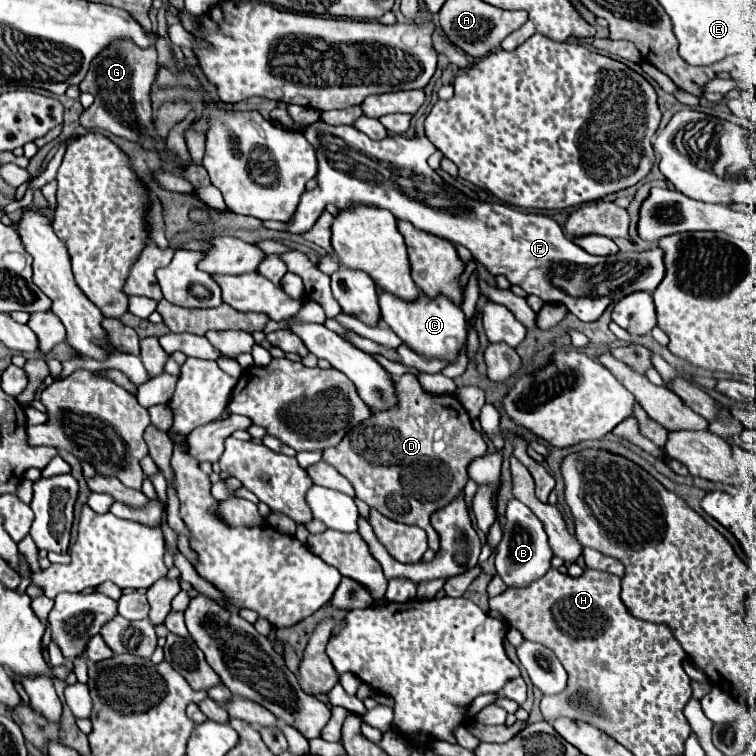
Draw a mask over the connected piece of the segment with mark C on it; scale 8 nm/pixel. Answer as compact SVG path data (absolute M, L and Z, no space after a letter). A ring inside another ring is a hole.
M384 292L380 296L380 310L382 320L400 336L400 340L424 358L440 358L452 364L458 360L460 350L466 346L466 316L458 306L450 304L450 300L426 300L426 296L420 294L418 300L404 302Z

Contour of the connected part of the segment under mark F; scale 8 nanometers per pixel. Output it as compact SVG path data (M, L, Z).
M322 118L308 124L302 134L314 146L318 156L318 174L316 174L316 188L302 194L298 204L298 212L294 216L294 224L288 228L294 234L306 232L322 214L326 204L334 204L340 210L348 210L354 204L368 204L376 208L390 210L398 220L408 220L414 228L424 230L428 234L440 236L452 244L460 244L468 248L476 262L484 264L490 274L504 274L510 284L518 284L528 294L540 296L544 302L560 302L566 304L568 310L578 316L582 322L598 320L604 310L614 304L618 298L634 292L634 290L648 290L654 292L664 278L664 262L662 250L646 250L646 252L618 252L610 256L592 256L582 250L576 242L572 242L556 220L548 216L532 216L520 210L514 210L506 204L498 202L480 202L468 198L464 192L448 186L430 166L428 156L436 152L434 144L426 138L398 138L386 136L382 140L370 140L366 134L358 132L354 126L332 126L326 124Z

